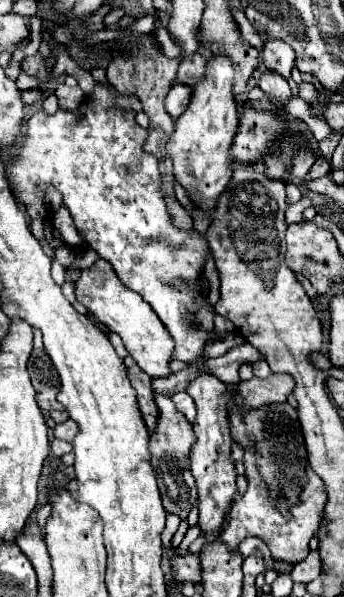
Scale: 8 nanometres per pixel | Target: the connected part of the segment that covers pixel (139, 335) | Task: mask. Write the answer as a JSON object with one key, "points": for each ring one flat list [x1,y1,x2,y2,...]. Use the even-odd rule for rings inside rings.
{"points":[[98,260,92,268,84,270,76,282,76,300,88,308,100,320,106,324,114,334,118,334,124,342,124,348,136,364,150,376,170,376,170,358,172,358,172,338,168,336,168,330,164,324,160,324,160,318,152,312,150,304,140,298,140,294,132,292,130,288,124,288,120,278,116,276,114,268,106,260]]}

